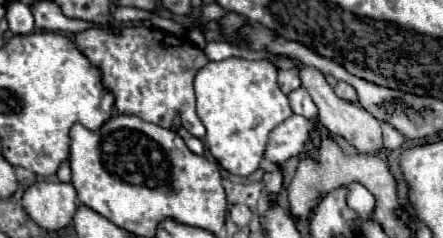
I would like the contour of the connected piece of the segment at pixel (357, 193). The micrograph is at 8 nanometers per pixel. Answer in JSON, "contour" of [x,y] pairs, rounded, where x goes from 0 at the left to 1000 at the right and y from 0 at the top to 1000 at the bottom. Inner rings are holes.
{"contour":[[[788,773],[779,782],[779,798],[783,798],[783,866],[792,882],[801,882],[810,908],[842,908],[847,832],[824,782]]]}

